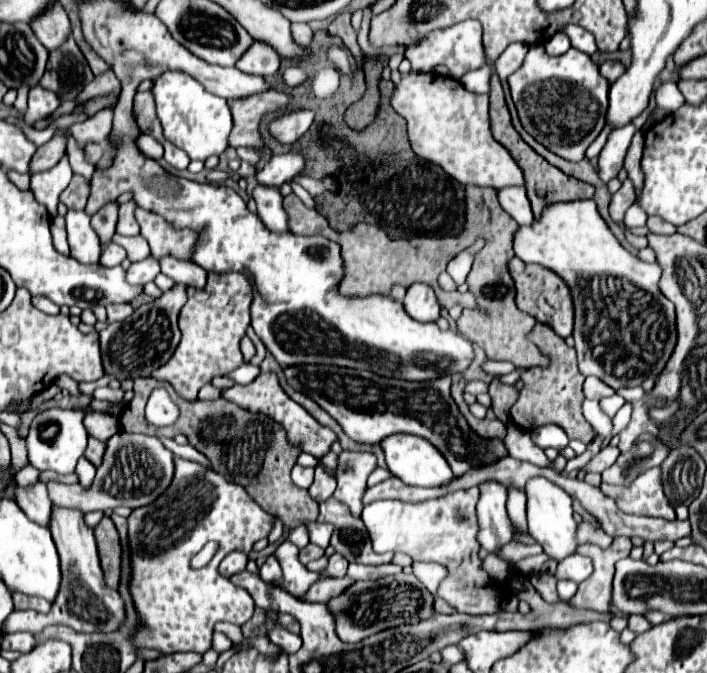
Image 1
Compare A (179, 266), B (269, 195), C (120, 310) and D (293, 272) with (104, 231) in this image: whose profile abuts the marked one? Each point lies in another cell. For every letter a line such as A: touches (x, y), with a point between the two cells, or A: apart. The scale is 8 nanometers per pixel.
A: apart
B: apart
C: apart
D: touches (102, 206)

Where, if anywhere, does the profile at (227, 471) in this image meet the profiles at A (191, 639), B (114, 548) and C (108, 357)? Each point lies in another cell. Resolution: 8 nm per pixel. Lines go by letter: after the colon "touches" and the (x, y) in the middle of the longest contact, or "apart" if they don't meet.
A: touches (244, 491)
B: apart
C: touches (142, 375)

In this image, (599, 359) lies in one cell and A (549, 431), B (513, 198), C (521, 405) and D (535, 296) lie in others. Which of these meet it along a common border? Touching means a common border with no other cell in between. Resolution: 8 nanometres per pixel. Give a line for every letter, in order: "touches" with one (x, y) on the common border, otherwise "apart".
A: apart
B: touches (528, 225)
C: touches (577, 364)
D: touches (561, 278)

